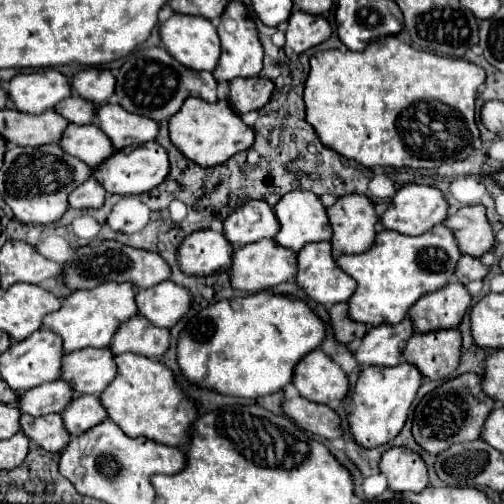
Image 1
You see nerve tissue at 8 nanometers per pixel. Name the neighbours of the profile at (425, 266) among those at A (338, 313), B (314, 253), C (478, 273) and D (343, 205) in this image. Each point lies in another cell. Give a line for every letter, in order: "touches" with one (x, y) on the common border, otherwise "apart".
A: touches (354, 319)
B: touches (348, 275)
C: touches (455, 267)
D: touches (363, 251)

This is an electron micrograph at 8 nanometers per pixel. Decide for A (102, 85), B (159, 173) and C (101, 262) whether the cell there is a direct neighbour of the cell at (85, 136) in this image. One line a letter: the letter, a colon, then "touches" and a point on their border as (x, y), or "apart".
A: apart
B: touches (106, 159)
C: apart

